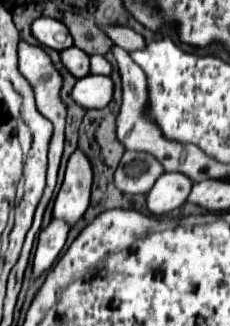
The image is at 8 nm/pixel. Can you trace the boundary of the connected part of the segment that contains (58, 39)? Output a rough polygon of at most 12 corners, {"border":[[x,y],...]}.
{"border":[[37,18],[33,36],[57,52],[71,48],[67,26],[55,18]]}

